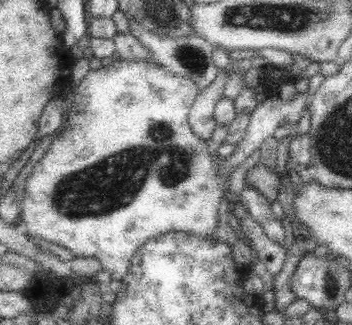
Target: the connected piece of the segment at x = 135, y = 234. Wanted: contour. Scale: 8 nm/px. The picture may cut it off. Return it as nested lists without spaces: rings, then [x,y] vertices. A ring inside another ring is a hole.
[[[119,59],[113,61],[107,67],[101,67],[97,70],[89,70],[89,73],[79,82],[75,88],[73,101],[67,117],[67,125],[65,129],[57,132],[52,137],[52,142],[43,157],[34,165],[32,173],[26,179],[25,195],[23,202],[20,205],[19,217],[17,224],[25,229],[25,235],[39,236],[47,241],[57,243],[67,249],[71,250],[74,257],[95,257],[102,265],[102,269],[110,273],[113,279],[121,281],[127,270],[129,269],[130,259],[134,253],[142,247],[146,241],[161,235],[162,233],[169,233],[174,231],[193,232],[195,236],[201,238],[211,236],[214,232],[218,215],[217,209],[221,201],[225,200],[226,185],[229,184],[231,173],[242,165],[247,157],[251,155],[256,149],[260,149],[261,144],[267,137],[273,139],[273,134],[278,127],[283,125],[296,125],[301,117],[301,111],[305,109],[305,105],[309,103],[307,94],[296,92],[289,101],[281,101],[277,97],[268,97],[261,103],[256,105],[256,108],[250,114],[249,123],[247,125],[247,132],[245,137],[237,144],[237,149],[225,157],[219,158],[215,156],[208,144],[197,138],[189,126],[188,115],[191,106],[197,101],[197,97],[201,93],[196,85],[188,78],[182,75],[177,75],[169,71],[164,66],[159,66],[157,63],[135,62],[132,60]]]

